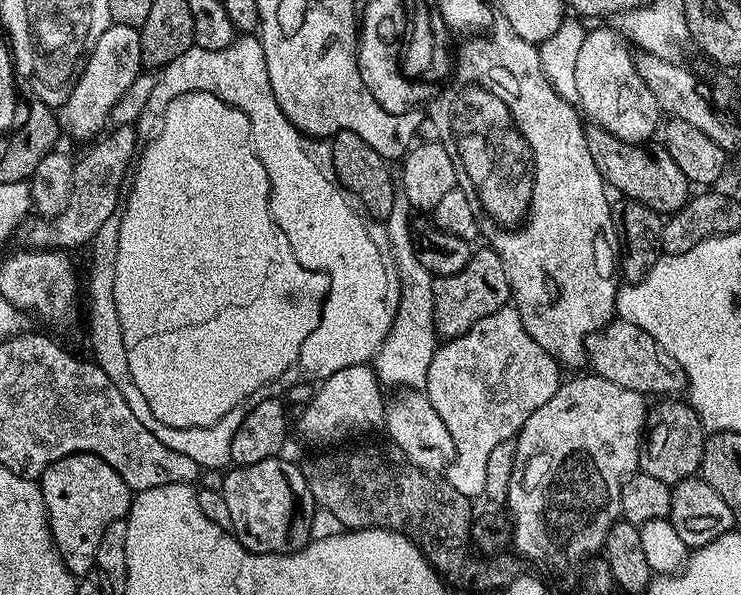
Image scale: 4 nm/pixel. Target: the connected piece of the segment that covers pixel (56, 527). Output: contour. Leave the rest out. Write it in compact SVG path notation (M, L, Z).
M76 452L54 462L39 477L38 483L48 511L52 541L72 575L82 578L96 564L98 546L102 546L106 526L127 517L134 493L114 466L89 452Z

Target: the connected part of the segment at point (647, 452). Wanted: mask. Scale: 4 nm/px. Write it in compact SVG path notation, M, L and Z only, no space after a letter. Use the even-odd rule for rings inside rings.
M660 402L651 409L648 414L648 423L643 441L640 445L640 467L639 471L650 474L650 478L658 478L658 482L666 482L670 486L675 486L683 480L691 480L700 471L702 454L704 453L704 442L706 439L706 429L700 420L700 415L692 409L691 403L668 404L672 402Z

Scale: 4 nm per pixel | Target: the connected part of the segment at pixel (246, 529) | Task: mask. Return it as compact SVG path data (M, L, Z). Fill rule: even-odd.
M271 456L262 462L242 464L223 473L222 491L230 510L231 535L251 552L290 556L301 552L312 539L316 503L310 494L303 467L284 459Z

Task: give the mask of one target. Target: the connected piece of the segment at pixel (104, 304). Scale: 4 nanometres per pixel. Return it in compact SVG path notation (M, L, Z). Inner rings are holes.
M117 219L108 220L106 226L98 230L90 245L92 270L88 276L89 286L88 284L86 286L86 304L89 304L88 314L91 317L88 330L92 334L92 352L96 355L93 356L94 362L106 374L106 378L110 378L110 382L114 382L118 390L122 390L122 398L126 398L126 406L130 406L134 418L138 418L138 422L142 422L142 426L146 426L146 430L150 430L150 434L154 434L154 438L162 442L162 446L170 446L170 450L178 450L178 454L186 454L186 458L194 458L194 462L200 465L201 469L227 469L232 464L230 446L234 442L234 434L244 420L243 407L230 410L230 414L226 414L209 428L171 428L159 424L159 419L154 414L148 416L148 408L144 408L144 400L140 400L140 392L136 392L136 388L128 388L128 380L132 380L132 376L128 376L128 364L124 364L124 348L120 348L120 324L116 324L116 308L112 308L112 276L116 276L116 256L112 252L118 251L118 228Z

